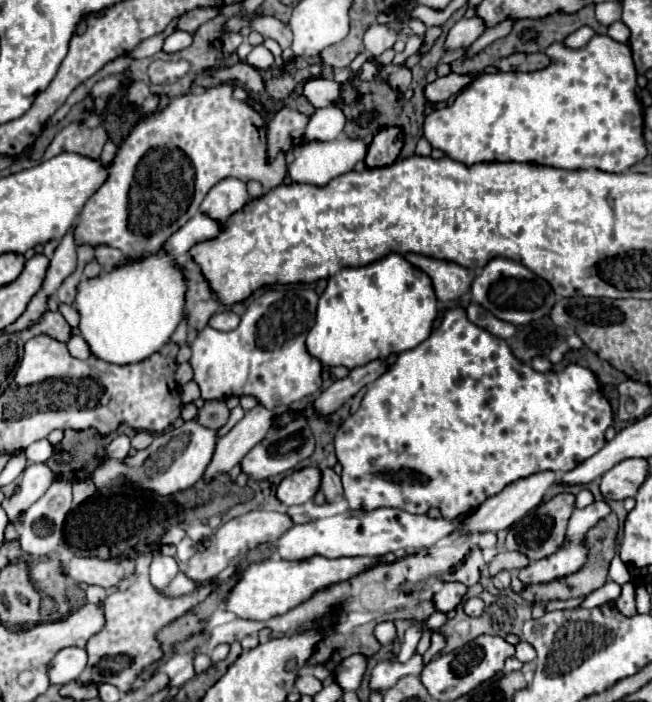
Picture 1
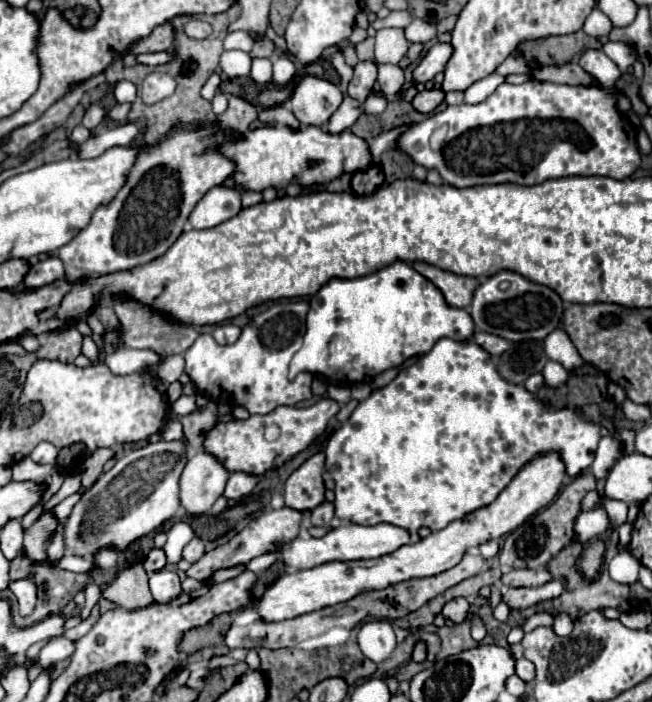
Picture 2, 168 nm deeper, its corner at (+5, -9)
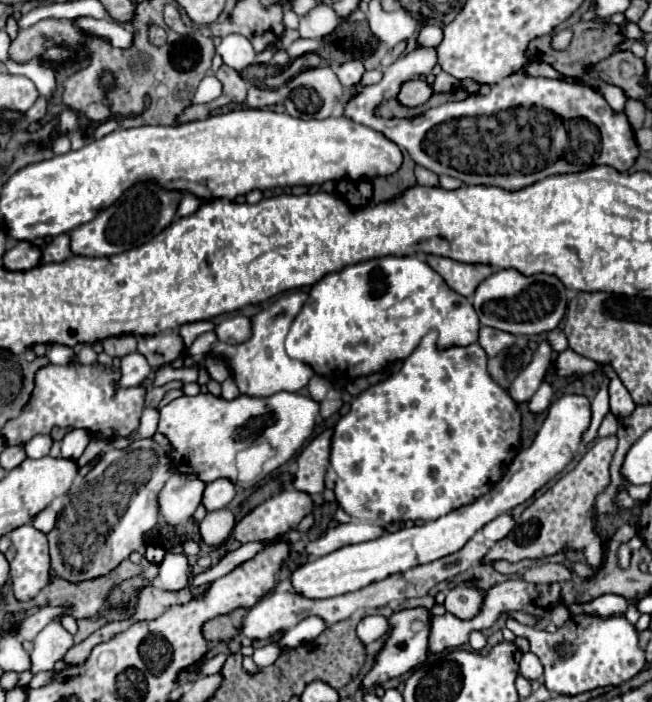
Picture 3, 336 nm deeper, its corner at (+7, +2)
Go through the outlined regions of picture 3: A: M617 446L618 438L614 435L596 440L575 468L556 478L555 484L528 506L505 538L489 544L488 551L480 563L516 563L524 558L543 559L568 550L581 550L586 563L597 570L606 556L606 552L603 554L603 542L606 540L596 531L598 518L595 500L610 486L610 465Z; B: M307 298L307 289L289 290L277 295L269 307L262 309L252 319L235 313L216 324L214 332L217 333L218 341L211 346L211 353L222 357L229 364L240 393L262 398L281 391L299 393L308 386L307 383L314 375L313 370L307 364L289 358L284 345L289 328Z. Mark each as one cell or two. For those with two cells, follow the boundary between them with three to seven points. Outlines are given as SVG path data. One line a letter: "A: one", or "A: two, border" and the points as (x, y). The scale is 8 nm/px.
A: one
B: two, border (252, 319), (251, 334), (241, 343), (230, 344), (218, 341)

